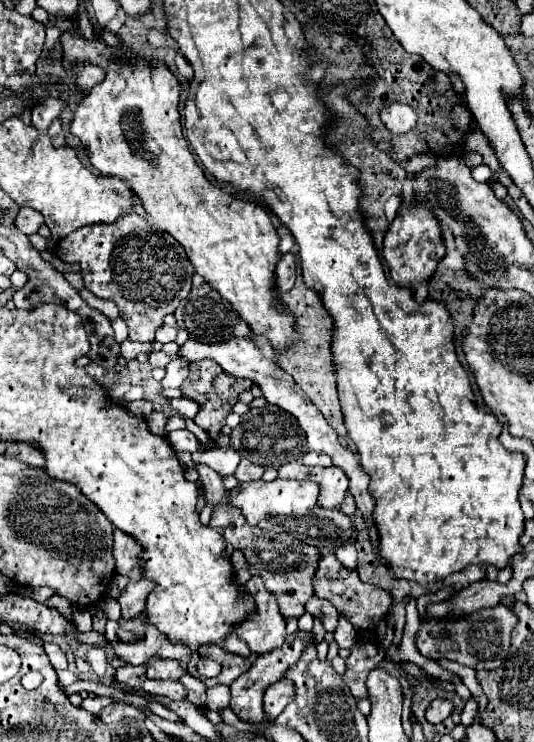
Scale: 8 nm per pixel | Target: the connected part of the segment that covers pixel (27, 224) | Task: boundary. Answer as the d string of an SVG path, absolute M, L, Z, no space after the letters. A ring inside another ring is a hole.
M20 208L16 216L16 228L24 232L26 236L32 236L38 232L38 228L44 224L44 216L32 208Z

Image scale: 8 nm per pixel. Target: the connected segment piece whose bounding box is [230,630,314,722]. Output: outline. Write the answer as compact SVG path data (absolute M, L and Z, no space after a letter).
M298 630L298 632L294 632L294 634L290 634L290 636L286 638L286 642L284 642L282 648L272 650L272 652L268 652L268 654L256 656L256 660L254 660L252 666L250 666L250 670L244 672L242 676L238 676L238 680L234 680L232 686L230 686L230 690L232 690L230 708L232 708L242 720L246 720L246 722L248 722L248 720L260 720L260 716L264 714L264 710L262 710L262 696L264 696L264 690L266 690L270 684L274 684L274 682L278 682L278 680L282 680L282 678L286 676L288 668L300 660L300 654L306 650L308 644L314 644L314 634L312 634L312 632Z

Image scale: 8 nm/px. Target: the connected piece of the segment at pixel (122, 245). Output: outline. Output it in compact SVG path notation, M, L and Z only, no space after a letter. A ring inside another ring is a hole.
M138 214L118 218L114 224L80 228L80 232L72 232L72 236L58 242L56 254L68 264L80 264L86 288L118 306L128 326L128 338L136 342L152 342L156 328L162 326L162 318L172 314L192 288L194 266L184 248L168 232L154 230Z

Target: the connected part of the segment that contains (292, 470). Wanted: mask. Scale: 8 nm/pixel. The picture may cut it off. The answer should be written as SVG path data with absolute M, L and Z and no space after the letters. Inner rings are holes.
M288 462L278 468L278 478L312 480L320 484L320 504L340 506L348 490L348 476L338 466L304 466L302 462Z

